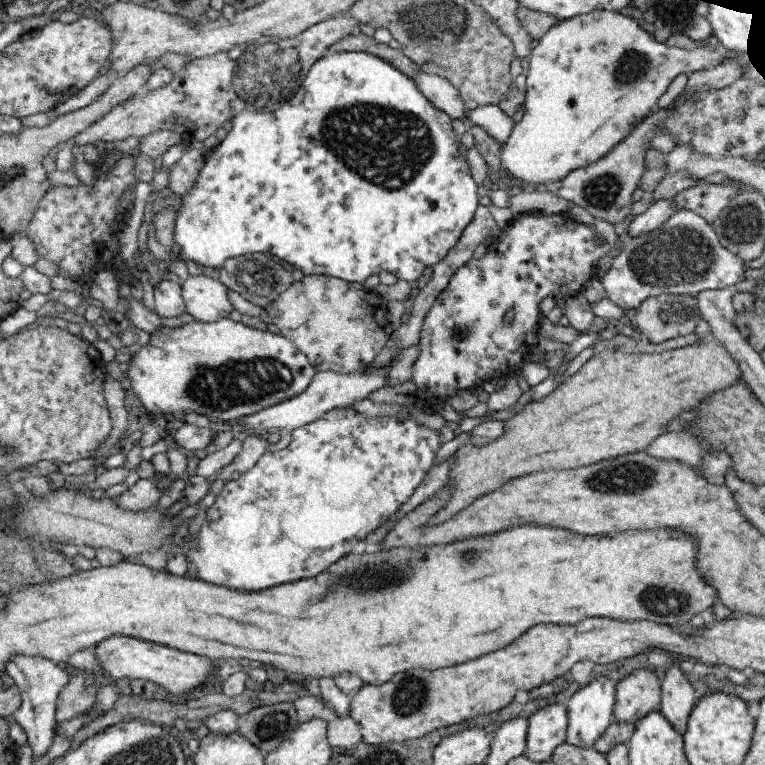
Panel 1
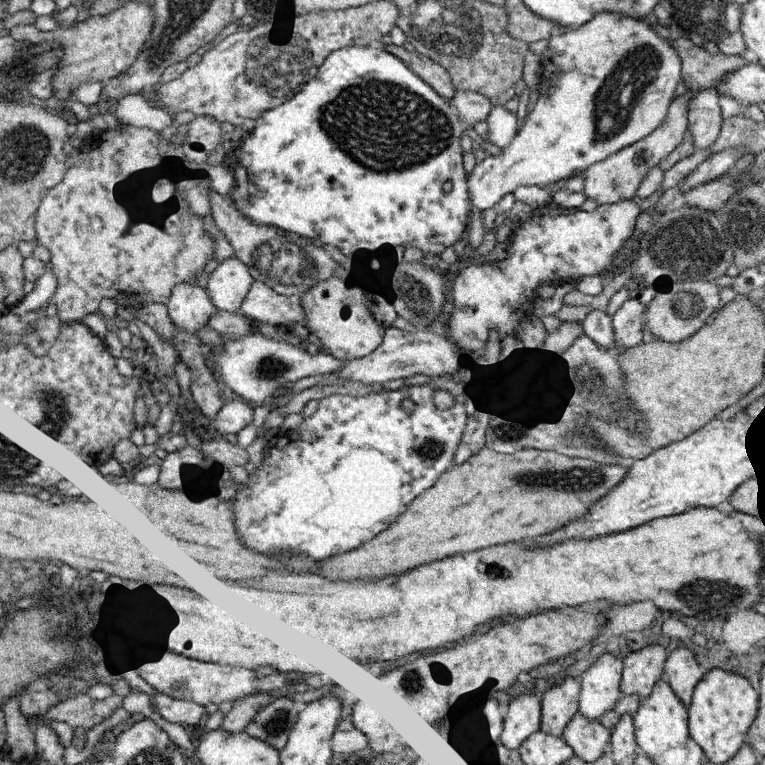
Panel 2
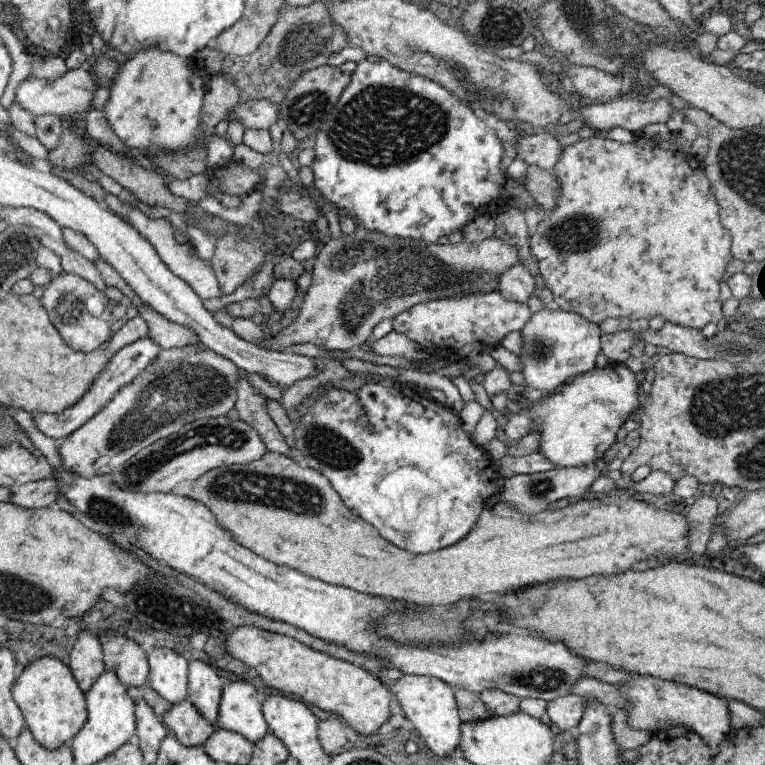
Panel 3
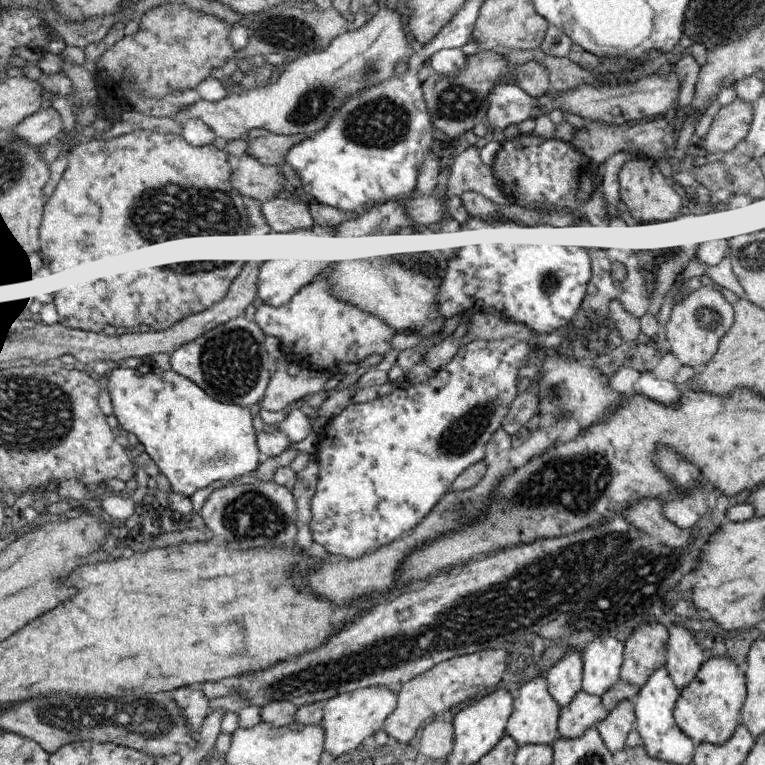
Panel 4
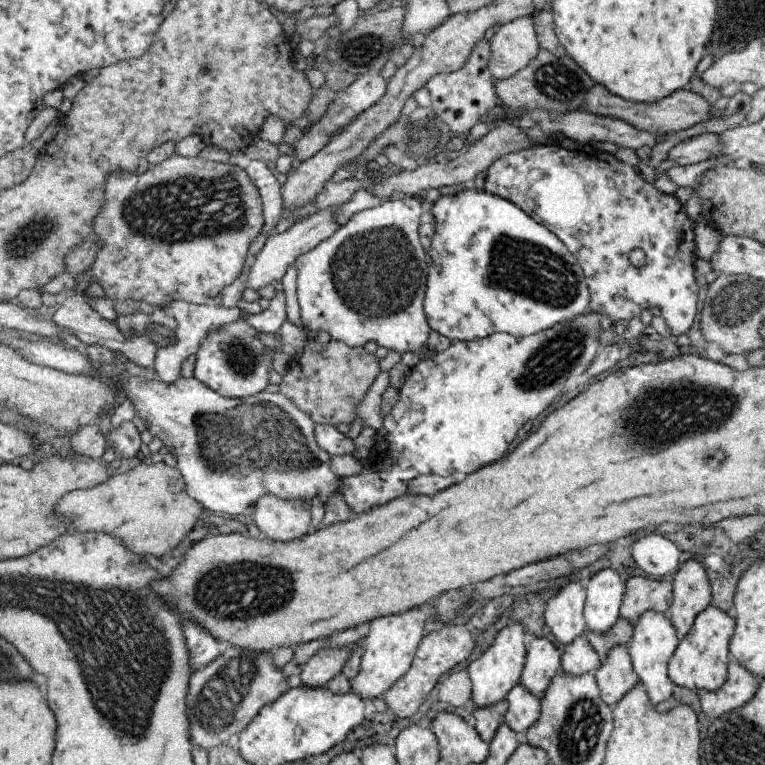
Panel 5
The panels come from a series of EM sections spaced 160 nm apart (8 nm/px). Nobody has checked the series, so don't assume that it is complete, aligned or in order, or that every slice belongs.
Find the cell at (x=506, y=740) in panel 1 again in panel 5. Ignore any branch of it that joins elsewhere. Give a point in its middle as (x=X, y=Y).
(x=542, y=663)

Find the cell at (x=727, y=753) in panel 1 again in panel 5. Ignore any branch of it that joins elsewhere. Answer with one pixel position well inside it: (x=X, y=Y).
(x=700, y=661)

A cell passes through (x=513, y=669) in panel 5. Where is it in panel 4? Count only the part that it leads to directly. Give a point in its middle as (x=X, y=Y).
(x=478, y=727)

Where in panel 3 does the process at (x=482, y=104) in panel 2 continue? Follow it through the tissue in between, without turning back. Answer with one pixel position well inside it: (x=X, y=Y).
(x=262, y=114)

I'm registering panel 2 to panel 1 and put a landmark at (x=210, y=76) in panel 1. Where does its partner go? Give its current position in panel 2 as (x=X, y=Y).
(x=220, y=63)

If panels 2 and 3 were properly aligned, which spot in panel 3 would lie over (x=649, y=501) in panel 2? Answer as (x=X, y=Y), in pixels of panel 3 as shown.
(x=119, y=506)

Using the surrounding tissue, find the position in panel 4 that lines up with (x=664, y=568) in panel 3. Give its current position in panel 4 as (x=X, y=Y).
(x=101, y=580)

